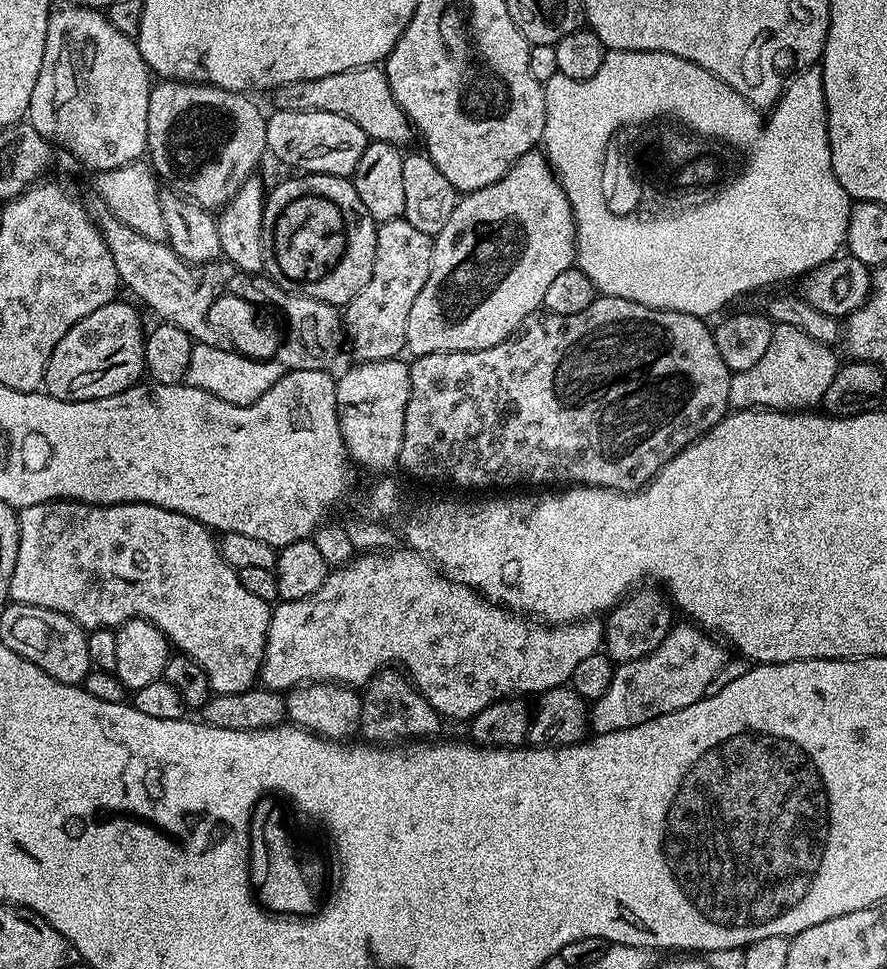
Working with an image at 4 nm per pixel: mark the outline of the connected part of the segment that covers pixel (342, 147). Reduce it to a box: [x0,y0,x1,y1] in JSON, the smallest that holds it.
[266,111,369,177]

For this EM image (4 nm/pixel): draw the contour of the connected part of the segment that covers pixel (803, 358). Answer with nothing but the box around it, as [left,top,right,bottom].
[729,326,838,412]

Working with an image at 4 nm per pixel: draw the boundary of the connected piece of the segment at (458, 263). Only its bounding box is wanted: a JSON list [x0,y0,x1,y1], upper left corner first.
[405,151,576,357]

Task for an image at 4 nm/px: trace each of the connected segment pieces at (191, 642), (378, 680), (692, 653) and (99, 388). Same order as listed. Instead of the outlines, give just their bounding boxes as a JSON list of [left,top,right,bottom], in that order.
[[8,500,272,694],[360,670,442,746],[590,623,726,734],[43,298,146,400]]

